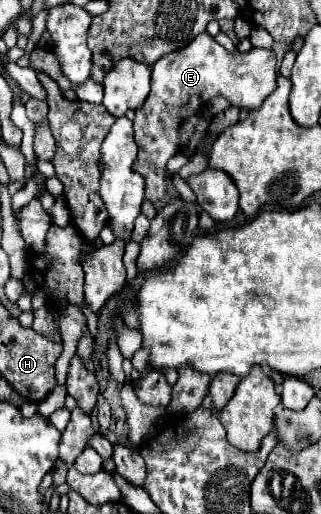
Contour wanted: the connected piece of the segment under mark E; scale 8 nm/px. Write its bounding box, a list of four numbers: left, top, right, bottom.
[134,33,276,201]

